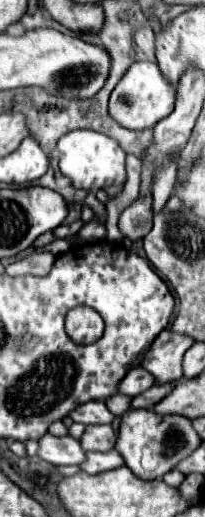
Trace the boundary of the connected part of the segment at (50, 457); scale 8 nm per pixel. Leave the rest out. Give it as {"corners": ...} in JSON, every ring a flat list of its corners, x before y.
{"corners":[[45,434,39,440,39,450,37,456,43,458,45,462,51,462,55,466,63,464,63,466,71,466,71,464,81,464,85,458,85,452,81,450,79,440,75,440,73,436,53,436,53,434]]}

